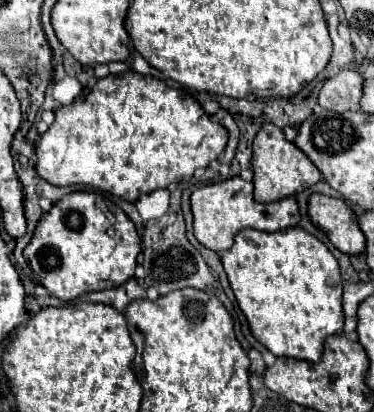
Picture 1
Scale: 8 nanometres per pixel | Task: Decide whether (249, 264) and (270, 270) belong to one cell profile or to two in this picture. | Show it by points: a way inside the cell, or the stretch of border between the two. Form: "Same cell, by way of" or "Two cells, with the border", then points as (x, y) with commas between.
Same cell, by way of (258, 266)

